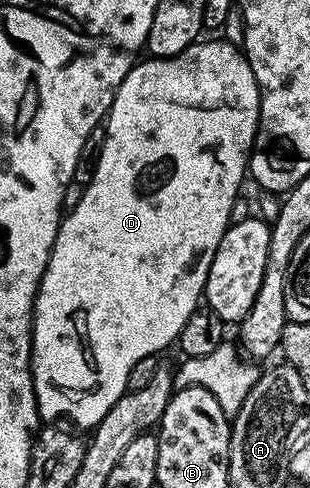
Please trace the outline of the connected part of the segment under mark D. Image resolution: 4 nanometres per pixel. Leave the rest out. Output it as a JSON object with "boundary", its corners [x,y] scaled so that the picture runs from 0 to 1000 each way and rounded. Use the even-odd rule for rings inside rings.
{"boundary":[[[645,80],[597,105],[584,105],[584,113],[558,113],[555,117],[487,117],[471,123],[474,125],[452,123],[423,139],[416,154],[403,154],[390,178],[371,189],[371,201],[358,213],[358,227],[339,242],[345,283],[332,295],[332,307],[319,320],[313,350],[300,359],[300,367],[274,381],[235,369],[210,383],[210,402],[200,408],[200,420],[213,436],[200,451],[194,451],[184,490],[165,508],[165,529],[152,541],[152,551],[139,557],[139,570],[126,574],[126,594],[113,607],[113,639],[100,652],[100,766],[106,768],[113,824],[126,836],[129,857],[135,857],[142,865],[165,867],[181,861],[174,855],[219,855],[219,859],[232,863],[232,867],[226,865],[232,873],[258,871],[258,875],[242,875],[252,875],[258,881],[271,879],[268,883],[290,883],[303,879],[306,873],[319,871],[326,859],[339,859],[352,834],[365,834],[365,826],[377,826],[377,818],[390,818],[400,805],[413,803],[410,779],[416,777],[416,760],[429,760],[429,744],[445,744],[448,738],[468,736],[471,732],[497,732],[523,725],[523,715],[539,715],[548,707],[555,713],[555,709],[574,701],[584,670],[597,670],[597,654],[610,654],[610,645],[623,645],[623,637],[645,631],[655,590],[668,584],[674,547],[687,539],[687,523],[700,514],[700,506],[713,498],[713,490],[726,482],[735,461],[742,461],[739,432],[748,430],[758,404],[774,402],[777,387],[771,387],[771,377],[781,375],[784,363],[790,371],[790,357],[803,346],[810,301],[823,293],[823,275],[835,268],[835,180],[829,178],[829,162],[803,137],[794,109],[784,107],[768,90],[742,92],[732,84],[665,84],[665,80]]]}

